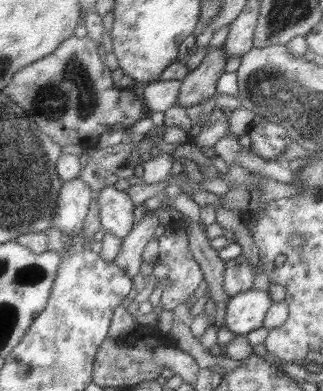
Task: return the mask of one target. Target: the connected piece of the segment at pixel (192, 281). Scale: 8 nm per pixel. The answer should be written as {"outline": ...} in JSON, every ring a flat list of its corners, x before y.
{"outline":[[166,231,158,240,156,261,168,267,166,285,162,285,159,305,170,312,178,304,186,302,193,296,193,291,203,280,203,273,198,269,196,261,188,253,188,241,176,241,176,231]]}

